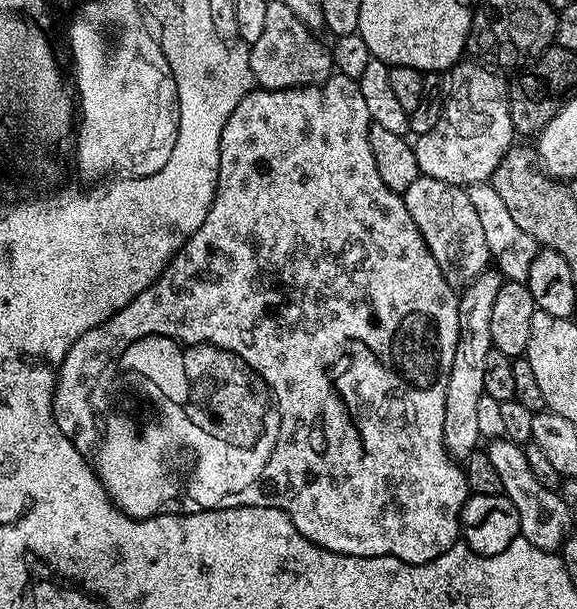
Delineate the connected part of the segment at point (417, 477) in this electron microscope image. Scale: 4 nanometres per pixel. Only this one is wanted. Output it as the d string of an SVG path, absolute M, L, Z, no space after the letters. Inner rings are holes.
M339 73L332 74L325 83L319 85L288 87L280 91L253 89L246 97L242 97L222 129L218 181L206 221L202 221L202 225L184 242L175 257L168 260L163 273L145 291L138 293L138 297L134 297L134 301L130 301L117 315L111 315L102 325L82 333L82 337L70 345L70 353L66 353L56 373L52 416L65 440L85 447L90 458L92 451L96 451L96 443L100 443L100 431L96 431L96 419L92 419L92 403L88 403L88 391L92 391L92 383L103 384L100 395L104 395L104 411L108 411L108 415L112 415L119 391L137 387L142 394L148 395L149 401L160 414L160 427L164 430L161 445L168 447L173 443L180 447L185 443L196 458L191 471L198 473L204 481L204 471L210 471L210 435L214 435L214 439L230 441L230 423L236 419L240 421L242 415L246 423L256 423L258 403L250 391L276 391L281 411L284 412L283 442L277 448L272 463L269 463L264 479L250 481L248 492L241 500L236 496L236 491L226 491L226 485L222 485L222 489L214 489L218 481L224 483L224 477L216 477L216 483L210 479L210 485L204 487L204 501L216 499L220 501L220 509L224 510L239 503L243 507L282 509L290 521L294 521L302 537L334 553L354 557L389 555L407 563L429 563L449 551L461 538L460 510L470 494L463 466L448 454L442 437L442 421L446 417L446 389L460 332L460 304L457 292L446 281L442 269L438 269L438 261L434 261L418 225L414 225L414 217L410 217L406 209L403 194L391 191L382 177L378 177L378 165L374 165L374 153L370 153L368 136L372 124L359 82ZM120 347L140 347L144 355L129 353L115 363L104 363L104 359L108 359L108 355L116 355ZM152 347L164 351L164 355L148 355ZM263 376L272 387L266 387L266 383L262 385L262 381L258 381Z

